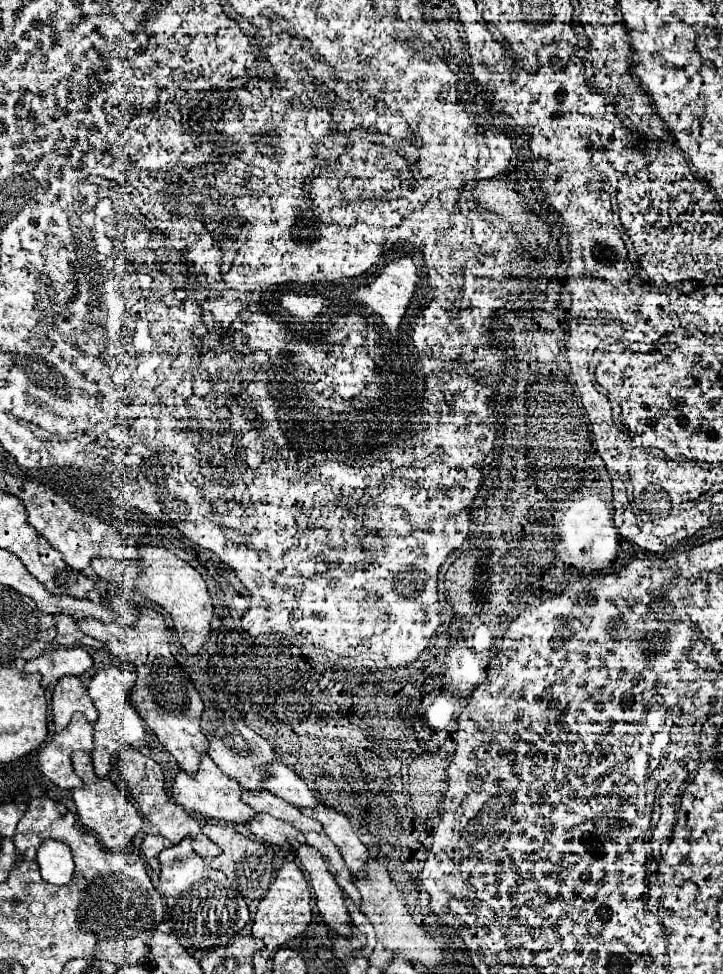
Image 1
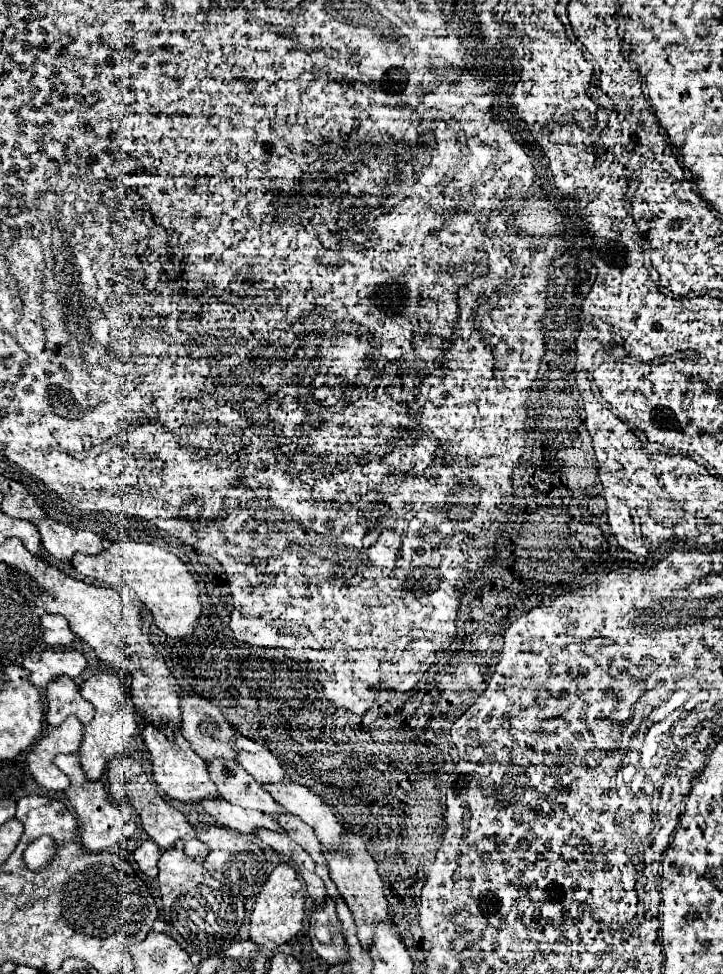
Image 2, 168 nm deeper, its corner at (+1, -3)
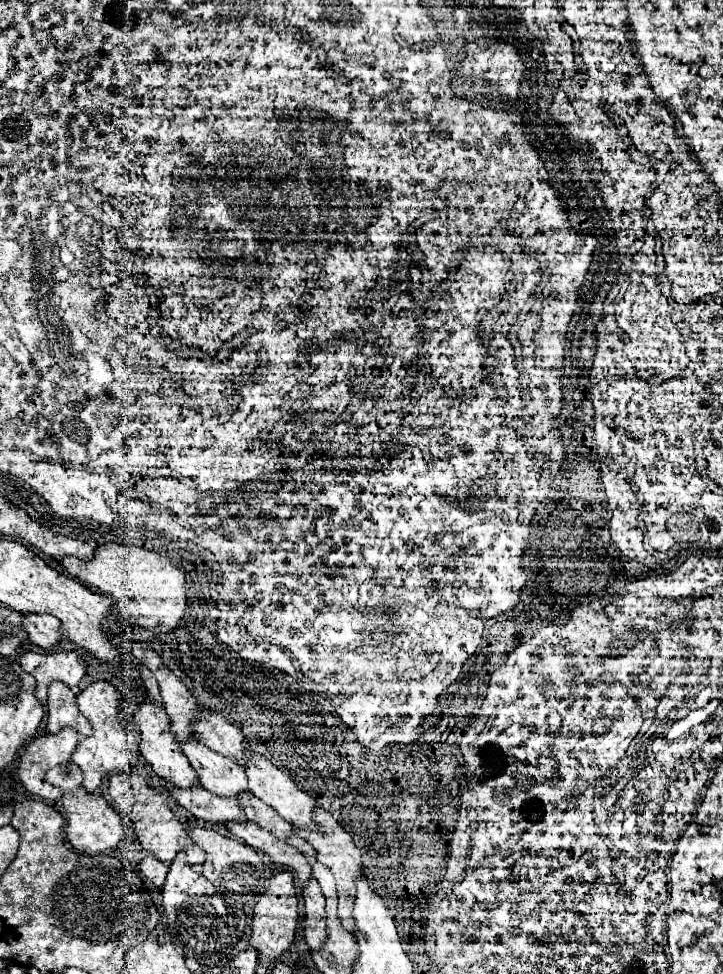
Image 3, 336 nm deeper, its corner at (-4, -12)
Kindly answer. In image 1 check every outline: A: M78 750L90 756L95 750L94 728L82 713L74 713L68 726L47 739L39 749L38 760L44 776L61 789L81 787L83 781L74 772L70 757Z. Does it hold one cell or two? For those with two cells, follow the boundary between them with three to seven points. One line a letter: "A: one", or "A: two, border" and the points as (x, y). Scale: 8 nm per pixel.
A: one

